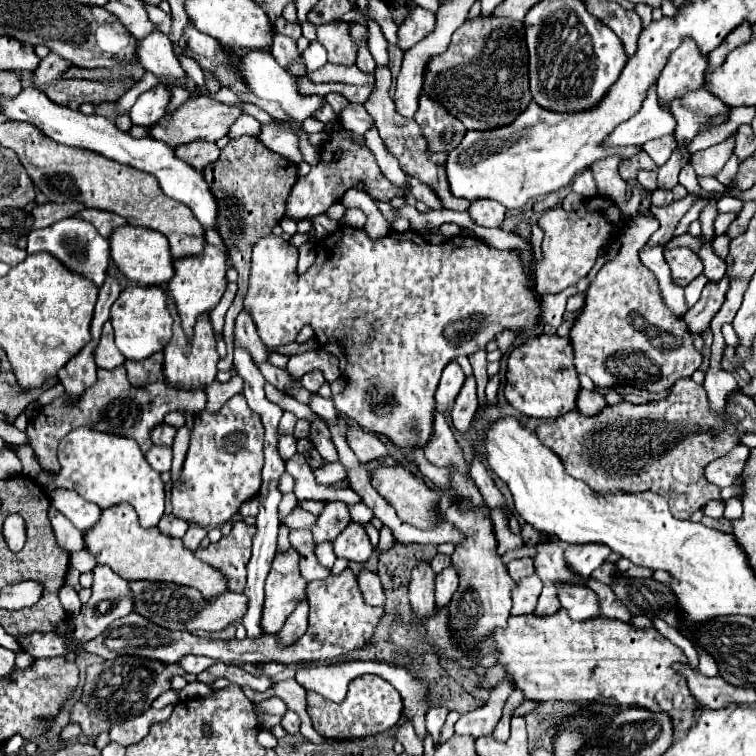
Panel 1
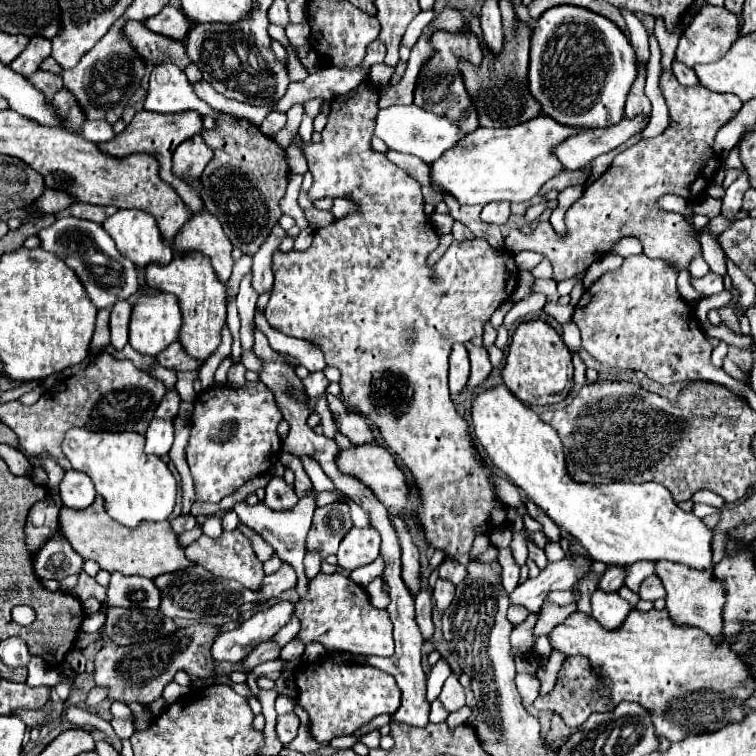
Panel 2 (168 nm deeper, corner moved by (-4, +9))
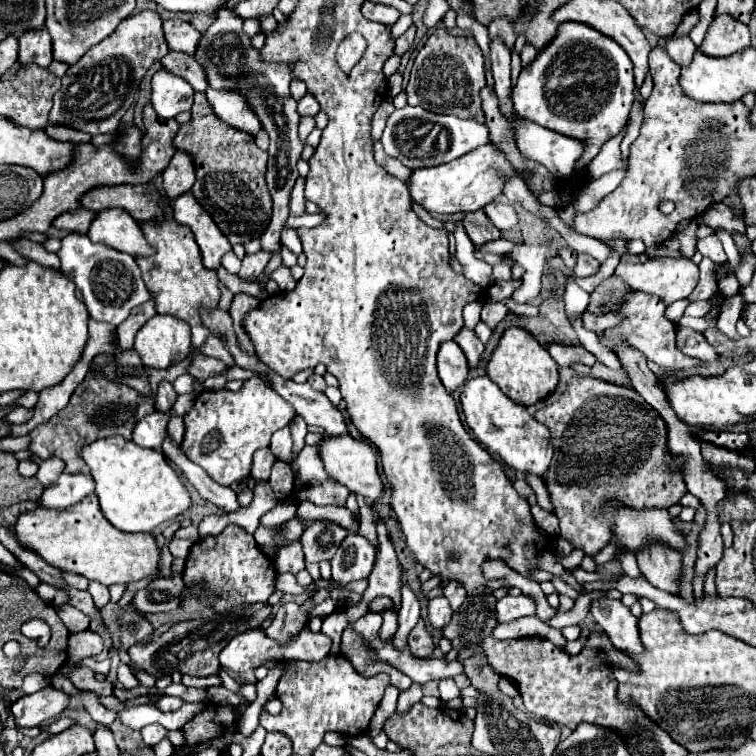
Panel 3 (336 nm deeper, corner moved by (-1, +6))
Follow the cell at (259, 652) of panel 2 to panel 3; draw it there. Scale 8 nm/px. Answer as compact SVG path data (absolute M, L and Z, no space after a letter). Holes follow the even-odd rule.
M292 602L282 604L272 620L272 624L266 628L268 638L272 640L280 640L280 642L288 642L290 638L296 638L298 632L304 628L308 620L308 612L302 612L296 604L292 606Z

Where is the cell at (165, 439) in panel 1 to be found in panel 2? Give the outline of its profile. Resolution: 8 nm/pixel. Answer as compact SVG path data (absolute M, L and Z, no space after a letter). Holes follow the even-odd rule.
M167 389L165 397L161 399L161 403L157 407L155 417L157 419L175 419L175 415L179 411L179 403L181 403L181 397L179 397L177 389Z

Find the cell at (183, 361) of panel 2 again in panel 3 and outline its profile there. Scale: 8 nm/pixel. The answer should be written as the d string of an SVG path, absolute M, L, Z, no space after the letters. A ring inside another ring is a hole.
M190 352L190 356L192 356L192 362L190 362L190 366L188 366L188 372L198 380L198 382L202 382L202 380L206 380L208 376L214 376L214 374L218 374L218 372L222 372L224 368L226 368L226 364L222 362L222 360L218 360L218 358L212 358L212 356L204 356L204 354L198 354L198 352Z

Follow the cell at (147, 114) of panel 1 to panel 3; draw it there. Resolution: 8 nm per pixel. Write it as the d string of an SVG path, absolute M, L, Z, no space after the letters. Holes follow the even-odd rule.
M160 68L152 76L152 108L162 118L174 118L180 112L192 108L194 90L180 76L170 74L166 68Z

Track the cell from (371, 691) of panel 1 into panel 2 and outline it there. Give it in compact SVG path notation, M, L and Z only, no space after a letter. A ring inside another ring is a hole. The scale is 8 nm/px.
M333 657L303 662L293 675L297 685L297 705L309 715L309 729L315 741L331 741L337 735L351 735L381 713L393 715L401 705L401 691L393 675L367 665L337 663Z

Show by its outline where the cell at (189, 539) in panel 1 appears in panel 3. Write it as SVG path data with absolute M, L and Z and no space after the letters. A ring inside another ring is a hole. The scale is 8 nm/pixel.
M172 540L168 548L170 548L174 558L186 558L190 552L190 546L192 546L190 540Z

